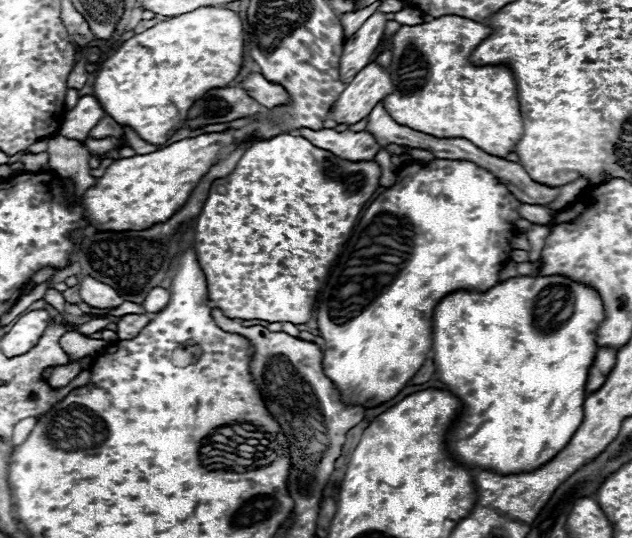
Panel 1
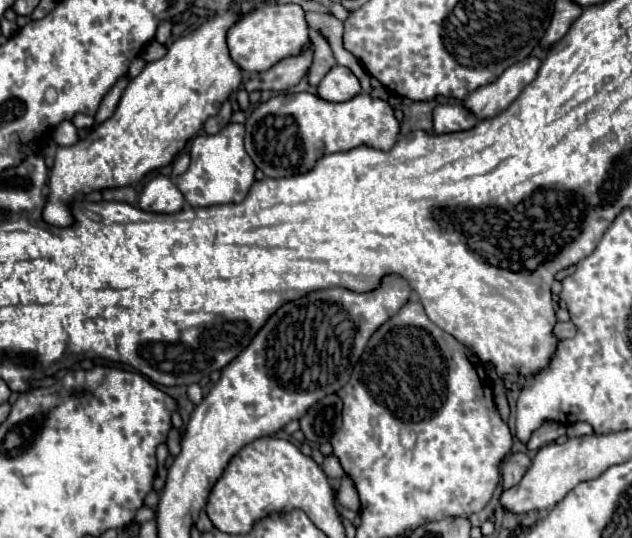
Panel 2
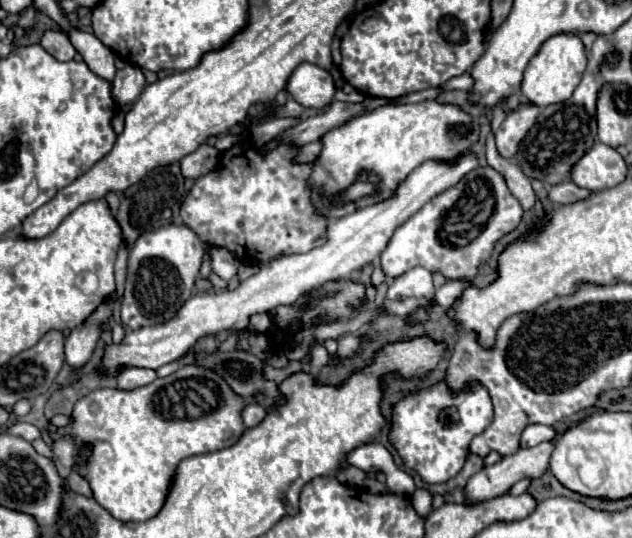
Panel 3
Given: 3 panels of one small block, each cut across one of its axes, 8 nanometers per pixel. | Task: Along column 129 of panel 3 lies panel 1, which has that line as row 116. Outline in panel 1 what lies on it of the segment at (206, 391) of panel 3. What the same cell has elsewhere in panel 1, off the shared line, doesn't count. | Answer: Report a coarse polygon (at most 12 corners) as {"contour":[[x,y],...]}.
{"contour":[[400,26],[384,98],[400,126],[506,158],[522,136],[514,74],[474,66],[492,28]]}

